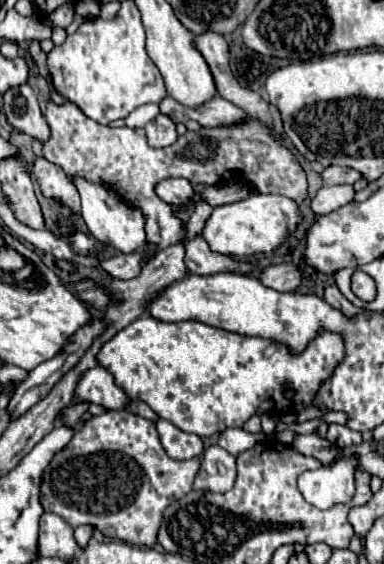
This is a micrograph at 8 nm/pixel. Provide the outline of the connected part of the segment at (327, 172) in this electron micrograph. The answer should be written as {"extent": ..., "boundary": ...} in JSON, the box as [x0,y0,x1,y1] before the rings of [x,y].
{"extent":[321,167,361,185],"boundary":[[[325,167],[321,177],[325,185],[341,185],[341,183],[353,185],[357,179],[361,179],[361,173],[349,167]]]}

